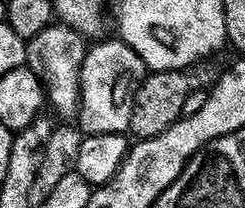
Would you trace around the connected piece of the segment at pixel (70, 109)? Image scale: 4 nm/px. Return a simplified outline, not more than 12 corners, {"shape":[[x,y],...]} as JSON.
{"shape":[[61,23],[26,41],[47,106],[77,116],[83,34]]}

